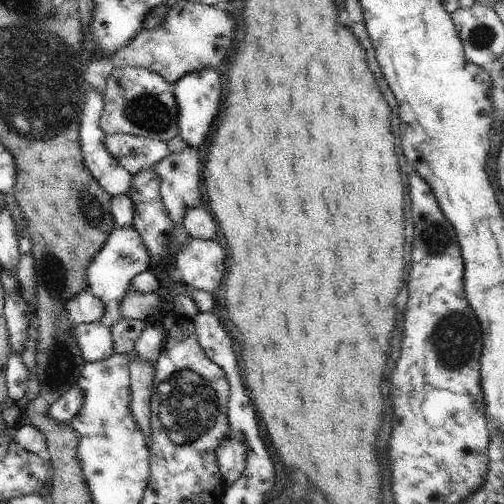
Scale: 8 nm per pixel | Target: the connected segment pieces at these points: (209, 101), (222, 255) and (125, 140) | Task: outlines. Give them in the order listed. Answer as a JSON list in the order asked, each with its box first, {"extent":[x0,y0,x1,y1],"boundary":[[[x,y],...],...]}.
[{"extent":[173,68,222,148],"boundary":[[[212,68],[196,72],[196,74],[188,74],[175,82],[173,93],[178,107],[180,135],[190,146],[198,148],[206,142],[206,138],[212,130],[212,122],[214,122],[218,108],[220,108],[220,96],[222,96],[220,76]]]},{"extent":[175,239,226,293],"boundary":[[[192,239],[178,253],[175,266],[179,279],[190,288],[206,293],[218,290],[226,272],[226,252],[218,242]]]},{"extent":[105,133,170,175],"boundary":[[[116,133],[106,135],[105,140],[110,154],[132,175],[139,173],[142,169],[149,169],[152,165],[166,158],[170,152],[168,143],[158,139],[149,139],[146,137],[136,137],[135,135]]]}]

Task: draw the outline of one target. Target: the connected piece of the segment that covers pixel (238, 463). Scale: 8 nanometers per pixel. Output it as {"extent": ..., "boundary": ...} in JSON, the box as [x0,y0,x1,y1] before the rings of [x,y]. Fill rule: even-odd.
{"extent":[217,437,248,487],"boundary":[[[228,437],[217,448],[217,461],[227,487],[231,487],[245,469],[248,450],[243,442]]]}

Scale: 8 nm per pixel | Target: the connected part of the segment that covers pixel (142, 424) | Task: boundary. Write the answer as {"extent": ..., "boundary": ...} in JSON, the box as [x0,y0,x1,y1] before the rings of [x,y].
{"extent":[129,356,155,446],"boundary":[[[132,356],[129,373],[131,376],[130,410],[138,428],[145,434],[146,444],[150,446],[152,433],[149,408],[155,398],[152,388],[155,365],[139,357]]]}

